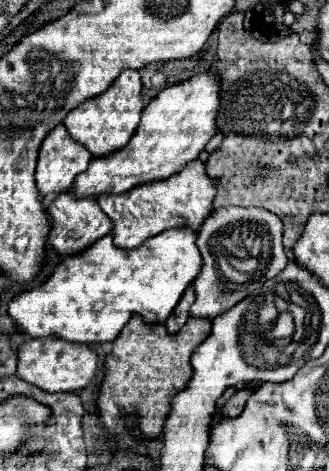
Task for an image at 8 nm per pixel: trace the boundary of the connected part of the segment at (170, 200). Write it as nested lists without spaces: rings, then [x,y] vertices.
[[[197,158],[167,180],[139,184],[125,194],[101,194],[97,196],[97,202],[113,220],[115,246],[137,248],[145,240],[171,228],[191,228],[197,232],[201,224],[215,212],[213,200],[217,194],[217,184],[219,182],[207,174],[205,162]]]

